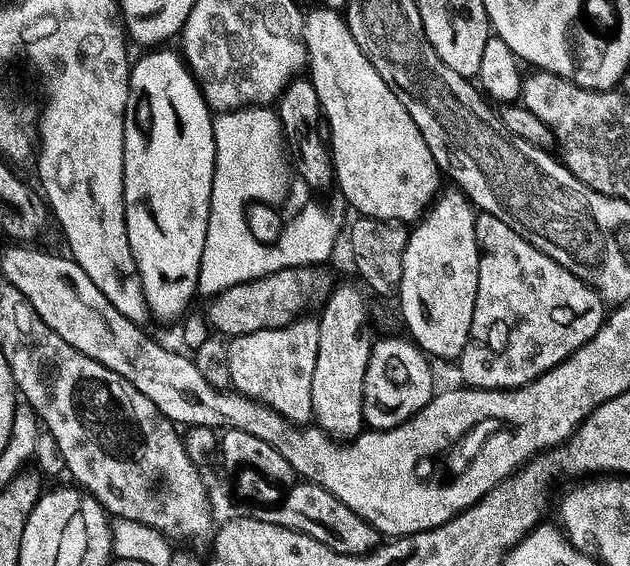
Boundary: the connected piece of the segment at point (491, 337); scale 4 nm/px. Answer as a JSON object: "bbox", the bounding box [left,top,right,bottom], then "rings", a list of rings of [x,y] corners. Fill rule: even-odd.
{"bbox":[460,214,608,392],"rings":[[[485,214],[479,215],[476,234],[478,235],[478,246],[482,250],[480,290],[476,298],[476,314],[472,318],[472,334],[460,361],[462,376],[466,379],[463,381],[473,389],[483,388],[484,390],[496,390],[497,392],[511,392],[513,388],[523,388],[532,382],[536,382],[544,374],[548,374],[553,368],[560,366],[569,356],[576,354],[576,350],[583,348],[602,329],[606,322],[608,308],[607,305],[603,304],[600,294],[595,288],[590,287],[583,280],[579,280],[568,270],[564,270],[564,266],[560,266],[555,260],[548,258],[548,254],[536,250],[536,246],[532,246],[523,236],[516,234],[516,230],[512,230],[512,226],[500,222],[500,218]]]}

